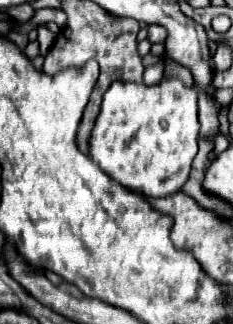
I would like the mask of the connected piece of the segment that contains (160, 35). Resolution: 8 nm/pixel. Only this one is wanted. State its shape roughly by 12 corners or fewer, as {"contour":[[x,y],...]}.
{"contour":[[151,24],[147,28],[149,42],[161,42],[167,40],[167,30],[163,26]]}

